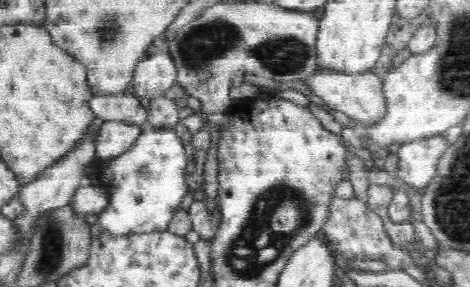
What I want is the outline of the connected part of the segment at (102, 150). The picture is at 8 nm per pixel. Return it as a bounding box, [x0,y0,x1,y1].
[95,121,144,161]

